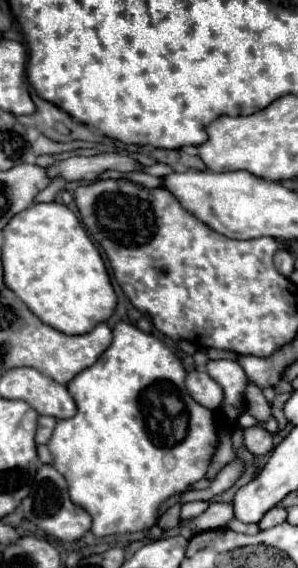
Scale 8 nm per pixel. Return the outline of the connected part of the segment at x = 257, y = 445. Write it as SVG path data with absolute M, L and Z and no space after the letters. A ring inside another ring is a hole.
M259 424L259 426L253 426L253 428L245 428L245 436L243 436L243 442L247 446L247 450L255 456L265 456L273 450L273 440L271 440L271 434Z

